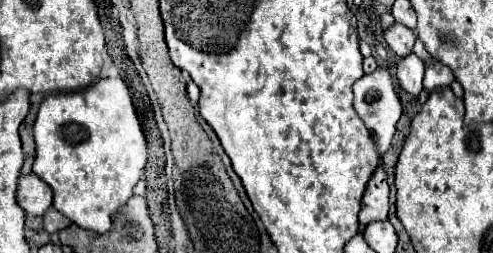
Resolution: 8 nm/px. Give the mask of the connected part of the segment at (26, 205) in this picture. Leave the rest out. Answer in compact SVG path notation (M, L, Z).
M35 174L21 176L19 190L17 190L17 202L27 214L43 216L45 210L51 206L51 188Z

